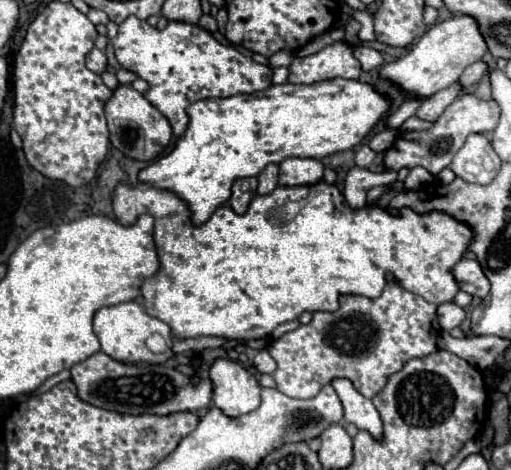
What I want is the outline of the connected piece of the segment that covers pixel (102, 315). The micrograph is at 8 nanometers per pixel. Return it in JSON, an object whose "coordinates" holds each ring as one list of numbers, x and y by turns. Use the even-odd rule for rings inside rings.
{"coordinates":[[127,301,121,305,99,309,95,319,93,319,93,327,95,327,95,323,97,323,95,331,97,331,97,337,101,341,101,351,107,353,109,357,113,357,115,361,121,361,121,363,165,363,167,359,173,357,173,351,171,351,171,345,175,341,173,331,169,331,169,325,161,323,159,319,153,319,137,301],[153,333,159,333,165,337,171,355,163,355,163,353,155,355,147,349,145,341]]}

